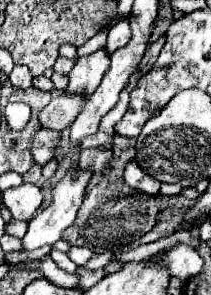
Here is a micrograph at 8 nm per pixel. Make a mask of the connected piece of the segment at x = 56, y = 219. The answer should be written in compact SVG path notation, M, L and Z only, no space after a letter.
M78 161L72 163L72 167L66 171L64 179L60 179L56 183L56 187L52 189L52 201L50 201L50 205L28 223L28 233L22 239L22 245L24 245L26 253L34 251L38 247L44 247L44 245L52 247L60 239L62 231L74 223L74 217L76 217L76 211L78 211L78 207L80 207L80 203L84 199L90 175L92 175L92 171L80 171L78 169Z

